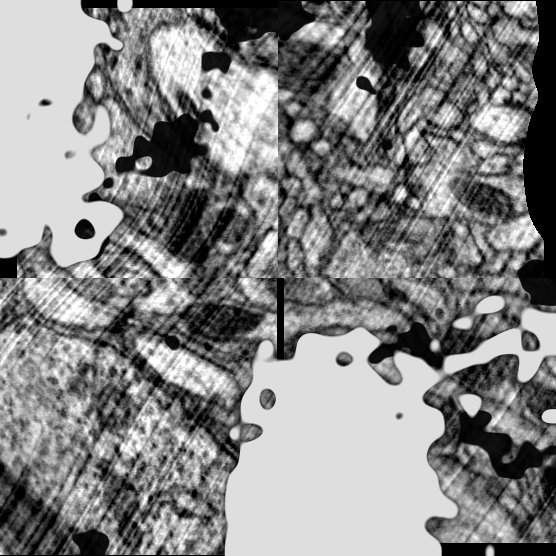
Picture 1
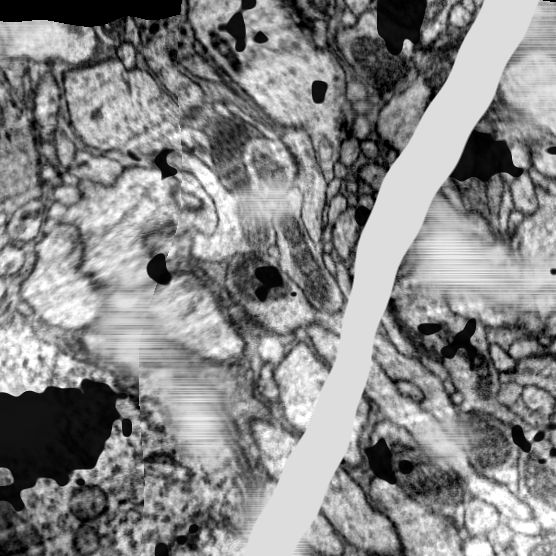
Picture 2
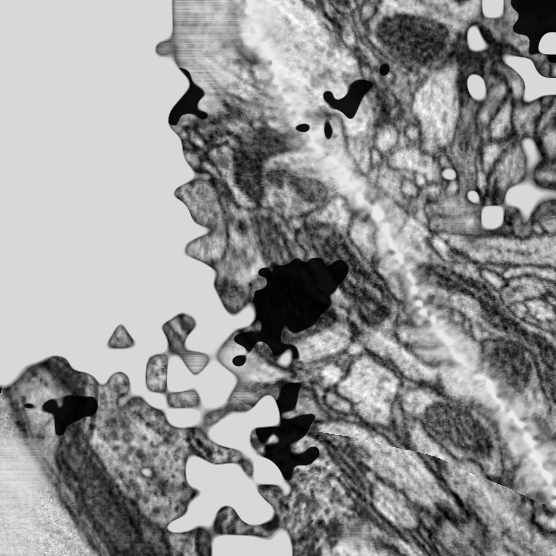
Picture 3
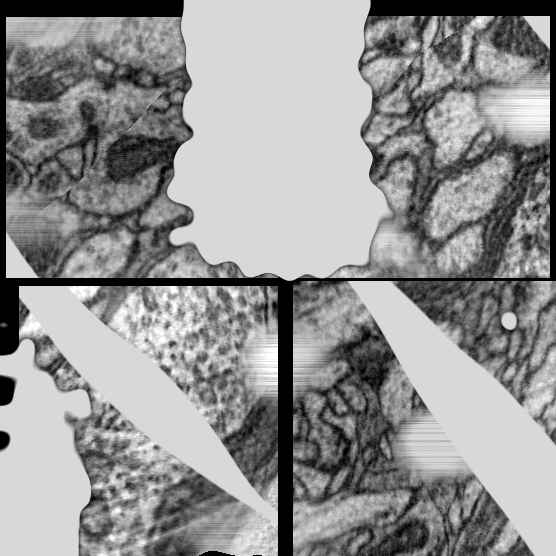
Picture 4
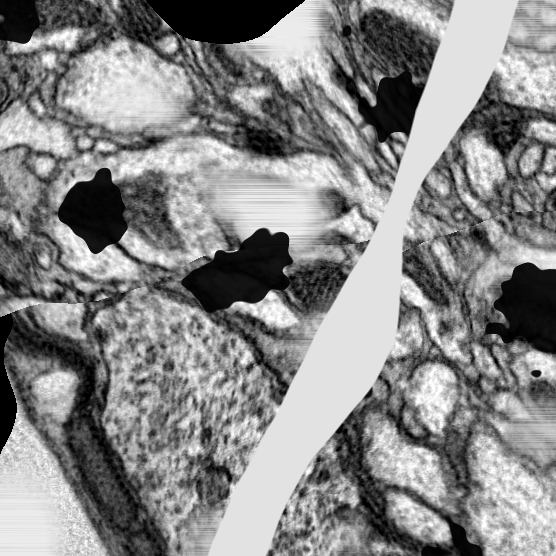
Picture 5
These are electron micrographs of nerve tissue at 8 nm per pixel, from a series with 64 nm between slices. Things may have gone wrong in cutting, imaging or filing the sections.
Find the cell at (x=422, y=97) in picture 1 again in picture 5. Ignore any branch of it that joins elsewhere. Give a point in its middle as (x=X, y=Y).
(x=530, y=162)

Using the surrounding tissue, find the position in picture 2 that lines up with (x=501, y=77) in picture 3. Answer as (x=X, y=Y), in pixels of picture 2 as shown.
(x=516, y=145)

